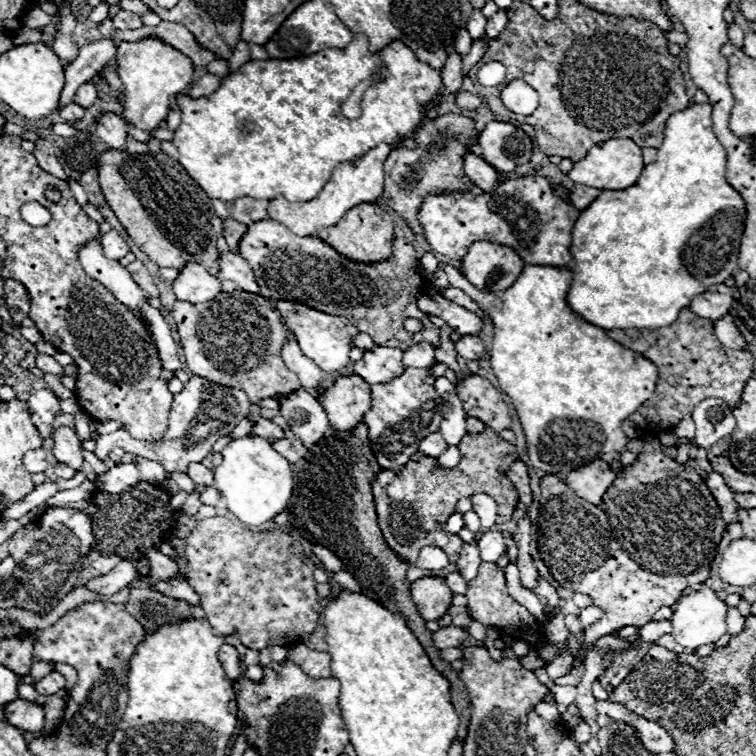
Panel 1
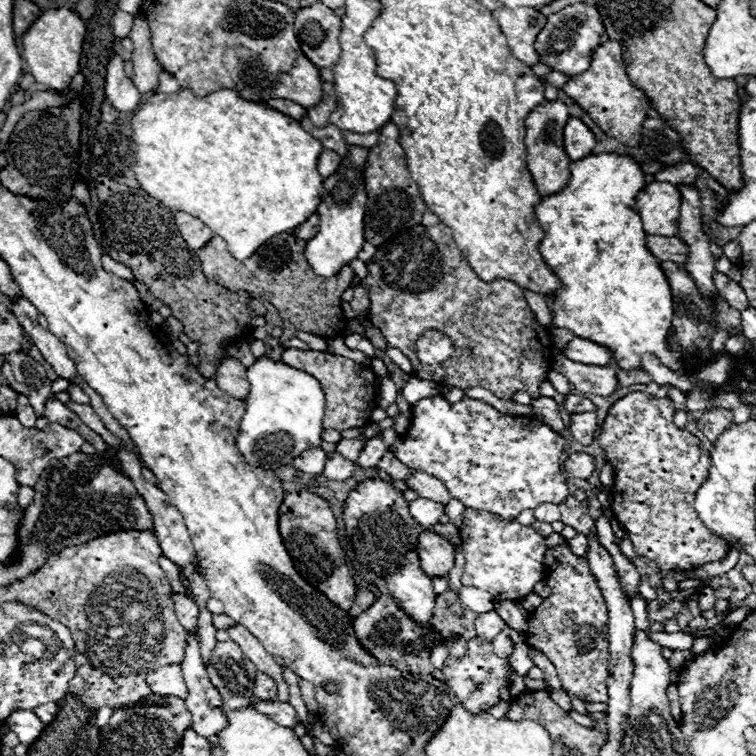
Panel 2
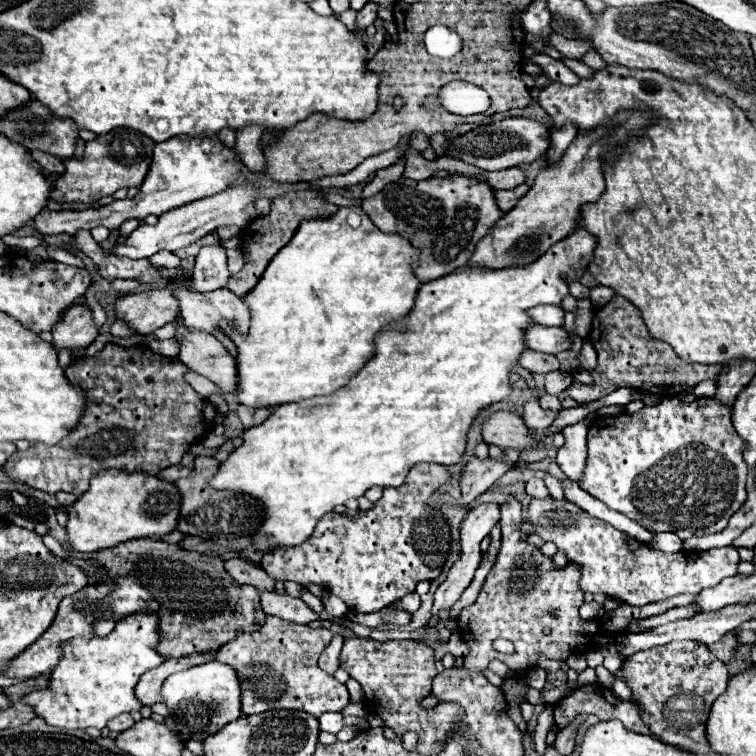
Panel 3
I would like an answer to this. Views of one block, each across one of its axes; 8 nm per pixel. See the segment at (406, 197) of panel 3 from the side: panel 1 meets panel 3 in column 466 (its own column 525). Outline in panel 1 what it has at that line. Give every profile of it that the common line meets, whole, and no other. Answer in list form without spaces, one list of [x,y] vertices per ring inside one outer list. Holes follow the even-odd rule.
[[[544,176],[506,180],[494,194],[472,196],[464,192],[442,198],[428,196],[420,208],[420,224],[424,226],[426,242],[450,260],[462,260],[474,242],[490,240],[514,248],[526,264],[564,268],[572,262],[570,242],[578,216],[580,210],[554,196]]]

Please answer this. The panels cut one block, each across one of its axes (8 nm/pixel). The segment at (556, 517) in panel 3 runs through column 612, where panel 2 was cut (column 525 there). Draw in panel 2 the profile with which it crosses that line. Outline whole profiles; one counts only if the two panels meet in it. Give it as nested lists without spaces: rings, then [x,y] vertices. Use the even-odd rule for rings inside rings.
[[[472,508],[464,510],[464,520],[460,526],[462,548],[464,548],[464,572],[462,584],[474,586],[490,592],[494,600],[522,600],[528,596],[536,582],[544,576],[544,538],[534,532],[534,528],[524,528],[516,520],[502,520],[490,512],[476,512]]]

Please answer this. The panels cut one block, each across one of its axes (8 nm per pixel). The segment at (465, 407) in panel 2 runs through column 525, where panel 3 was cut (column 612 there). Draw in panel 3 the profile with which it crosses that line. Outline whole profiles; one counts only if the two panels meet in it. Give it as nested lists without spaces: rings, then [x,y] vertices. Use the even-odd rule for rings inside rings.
[[[668,398],[658,406],[644,406],[640,412],[634,412],[634,414],[620,414],[616,418],[614,416],[598,416],[596,420],[592,420],[590,430],[588,430],[588,458],[586,458],[584,474],[580,478],[580,488],[586,490],[588,494],[596,496],[608,508],[636,520],[638,524],[642,524],[644,528],[648,528],[654,534],[658,534],[658,532],[676,532],[682,540],[690,538],[690,536],[714,534],[714,532],[720,532],[728,524],[730,516],[746,500],[746,472],[748,472],[748,466],[746,466],[746,462],[742,458],[744,450],[746,450],[746,442],[736,434],[736,430],[732,426],[732,414],[730,414],[728,406],[716,402],[714,398],[698,398],[698,400],[690,402],[690,404],[684,404],[678,398]]]

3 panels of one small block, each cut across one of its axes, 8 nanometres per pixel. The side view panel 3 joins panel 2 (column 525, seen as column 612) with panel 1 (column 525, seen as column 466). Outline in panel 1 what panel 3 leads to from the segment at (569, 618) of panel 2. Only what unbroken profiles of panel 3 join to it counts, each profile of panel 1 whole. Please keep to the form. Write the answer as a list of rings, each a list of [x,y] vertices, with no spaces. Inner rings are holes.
[[[482,564],[476,580],[468,582],[466,598],[468,598],[468,612],[470,612],[470,616],[474,620],[478,620],[484,626],[502,628],[504,632],[512,634],[516,640],[522,640],[522,642],[528,644],[528,648],[530,648],[528,654],[520,656],[520,664],[524,664],[524,668],[528,668],[528,670],[544,668],[544,660],[538,654],[540,648],[544,646],[544,638],[542,638],[542,632],[540,632],[540,622],[534,616],[530,616],[530,612],[508,594],[502,566],[498,566],[498,564]]]

